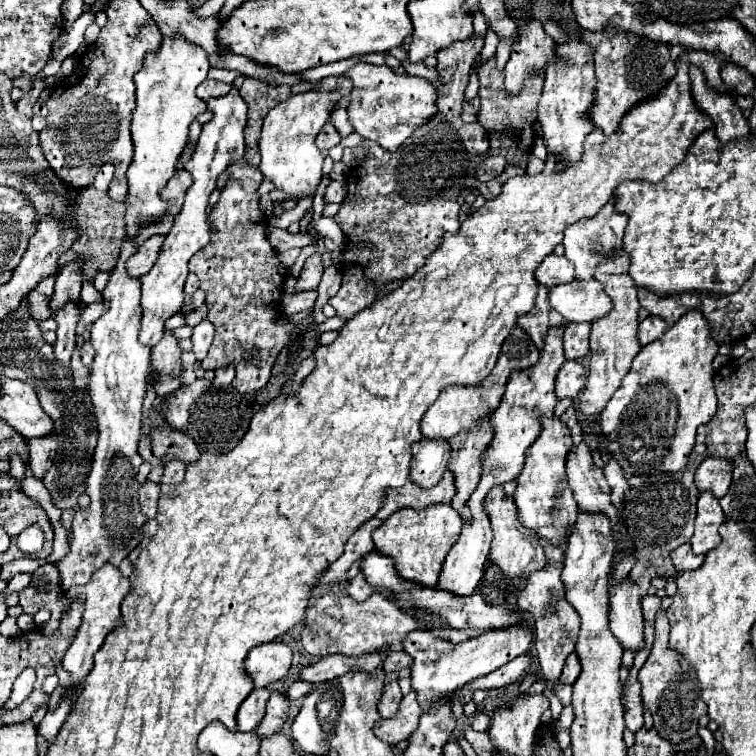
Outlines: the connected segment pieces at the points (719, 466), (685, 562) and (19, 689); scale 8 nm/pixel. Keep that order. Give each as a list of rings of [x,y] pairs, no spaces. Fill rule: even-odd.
[[[705,458],[695,472],[695,486],[699,492],[713,492],[717,498],[723,498],[731,486],[733,464],[723,458]]]
[[[683,544],[677,550],[673,550],[671,562],[677,572],[685,572],[685,570],[697,570],[703,564],[703,558],[691,552],[691,544]]]
[[[23,670],[23,674],[17,676],[17,680],[15,680],[11,698],[9,698],[9,702],[5,704],[5,708],[15,708],[15,706],[19,706],[19,704],[31,694],[33,682],[35,682],[35,672],[33,672],[33,670]]]

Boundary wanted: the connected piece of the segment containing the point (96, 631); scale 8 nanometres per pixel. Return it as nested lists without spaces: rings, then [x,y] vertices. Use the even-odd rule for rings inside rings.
[[[103,566],[91,576],[91,580],[85,586],[75,586],[73,590],[69,590],[69,598],[75,598],[75,596],[85,598],[85,612],[83,612],[83,622],[79,626],[79,632],[63,656],[63,668],[71,674],[71,682],[67,684],[67,690],[83,682],[83,678],[93,668],[93,654],[101,648],[105,636],[121,624],[119,606],[129,590],[131,590],[131,580],[125,578],[117,566]]]

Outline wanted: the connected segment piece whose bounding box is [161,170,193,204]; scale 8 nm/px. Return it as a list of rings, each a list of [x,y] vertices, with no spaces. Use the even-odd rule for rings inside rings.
[[[183,170],[177,172],[175,180],[169,180],[169,184],[165,186],[165,190],[161,192],[161,198],[165,198],[169,204],[183,204],[183,196],[187,192],[187,188],[191,186],[191,176]]]

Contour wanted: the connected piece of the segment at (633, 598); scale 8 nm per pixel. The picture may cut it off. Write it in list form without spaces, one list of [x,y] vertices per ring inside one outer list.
[[[627,580],[613,592],[609,606],[609,628],[621,642],[623,650],[631,650],[633,654],[637,654],[645,646],[641,596],[637,586],[629,584]]]

